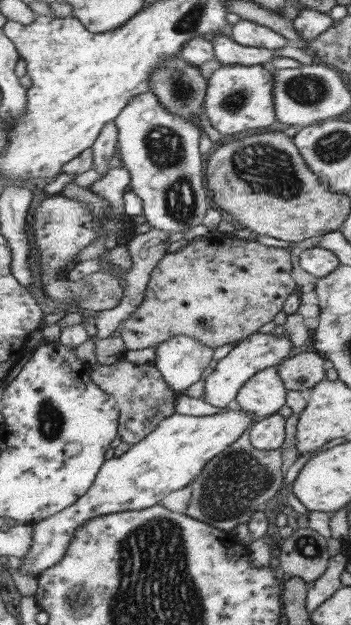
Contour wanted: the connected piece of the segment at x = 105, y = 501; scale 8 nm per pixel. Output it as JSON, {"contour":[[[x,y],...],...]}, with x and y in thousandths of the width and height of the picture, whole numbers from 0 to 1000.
{"contour":[[[672,646],[604,664],[561,667],[501,661],[473,669],[353,728],[302,736],[256,786],[208,810],[137,830],[94,835],[97,870],[63,896],[57,914],[66,920],[108,926],[125,914],[165,904],[199,882],[219,846],[254,830],[345,818],[422,814],[456,806],[481,789],[538,778],[598,738],[667,712],[735,670]]]}

